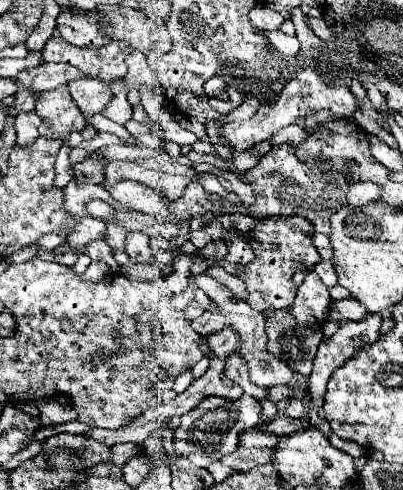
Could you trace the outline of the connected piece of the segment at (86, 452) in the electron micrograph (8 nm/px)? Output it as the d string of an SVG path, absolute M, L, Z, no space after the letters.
M56 434L52 438L46 440L40 456L34 456L34 462L36 466L40 468L50 468L50 464L44 460L46 454L54 452L56 448L72 448L88 466L96 466L100 462L110 462L112 460L112 452L110 452L110 446L94 440L94 438L88 438L88 436L82 436L82 434Z

